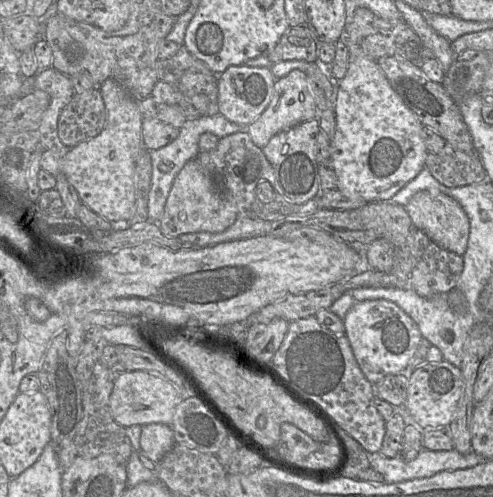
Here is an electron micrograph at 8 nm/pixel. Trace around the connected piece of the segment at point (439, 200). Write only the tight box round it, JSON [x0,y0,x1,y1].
[405,190,470,255]

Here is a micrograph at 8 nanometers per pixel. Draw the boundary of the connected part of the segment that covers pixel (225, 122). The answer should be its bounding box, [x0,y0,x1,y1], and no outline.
[148,114,247,224]

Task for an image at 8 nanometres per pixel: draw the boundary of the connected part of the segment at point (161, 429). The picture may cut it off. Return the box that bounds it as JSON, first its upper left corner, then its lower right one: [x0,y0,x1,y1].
[141,423,175,463]

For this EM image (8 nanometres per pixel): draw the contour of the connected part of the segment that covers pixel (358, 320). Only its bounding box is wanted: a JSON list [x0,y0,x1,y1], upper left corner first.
[343,299,422,383]

